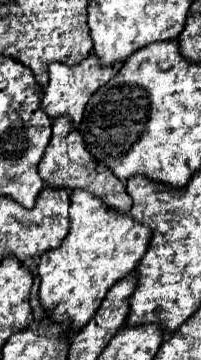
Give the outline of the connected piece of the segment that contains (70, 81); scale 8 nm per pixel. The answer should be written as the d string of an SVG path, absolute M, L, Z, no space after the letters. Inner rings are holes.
M94 54L88 56L82 64L76 64L76 66L66 66L66 64L60 64L60 62L50 64L50 68L48 68L50 82L48 82L46 90L44 90L40 108L42 108L50 118L70 116L74 128L78 128L78 124L82 122L82 114L84 114L84 108L86 108L86 102L90 100L90 96L98 90L98 86L102 86L102 84L106 84L110 78L114 78L114 76L118 74L120 66L122 66L122 64L112 64L112 66L102 68L102 66L98 66L98 60L94 60Z

